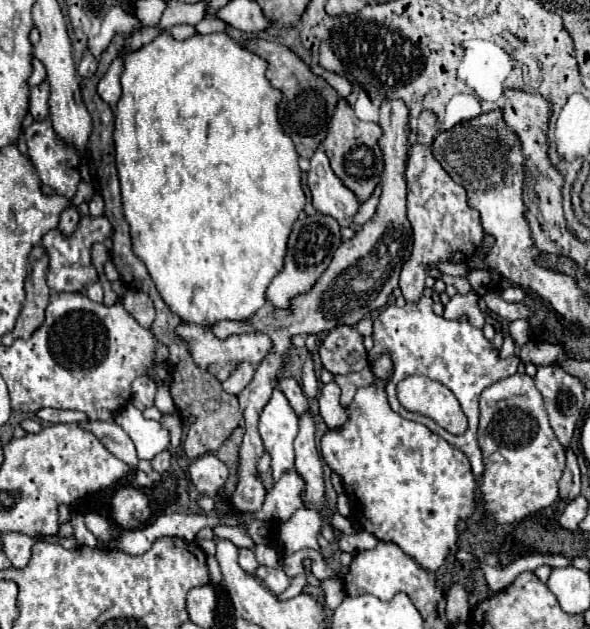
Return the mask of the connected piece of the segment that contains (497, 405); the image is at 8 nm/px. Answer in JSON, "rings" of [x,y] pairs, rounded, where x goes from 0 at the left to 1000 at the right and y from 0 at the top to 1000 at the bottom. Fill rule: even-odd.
{"rings":[[[873,593],[819,622],[812,666],[812,707],[819,717],[822,752],[815,784],[822,809],[842,831],[880,828],[947,790],[947,762],[958,742],[958,720],[927,669],[920,631],[903,599]]]}

